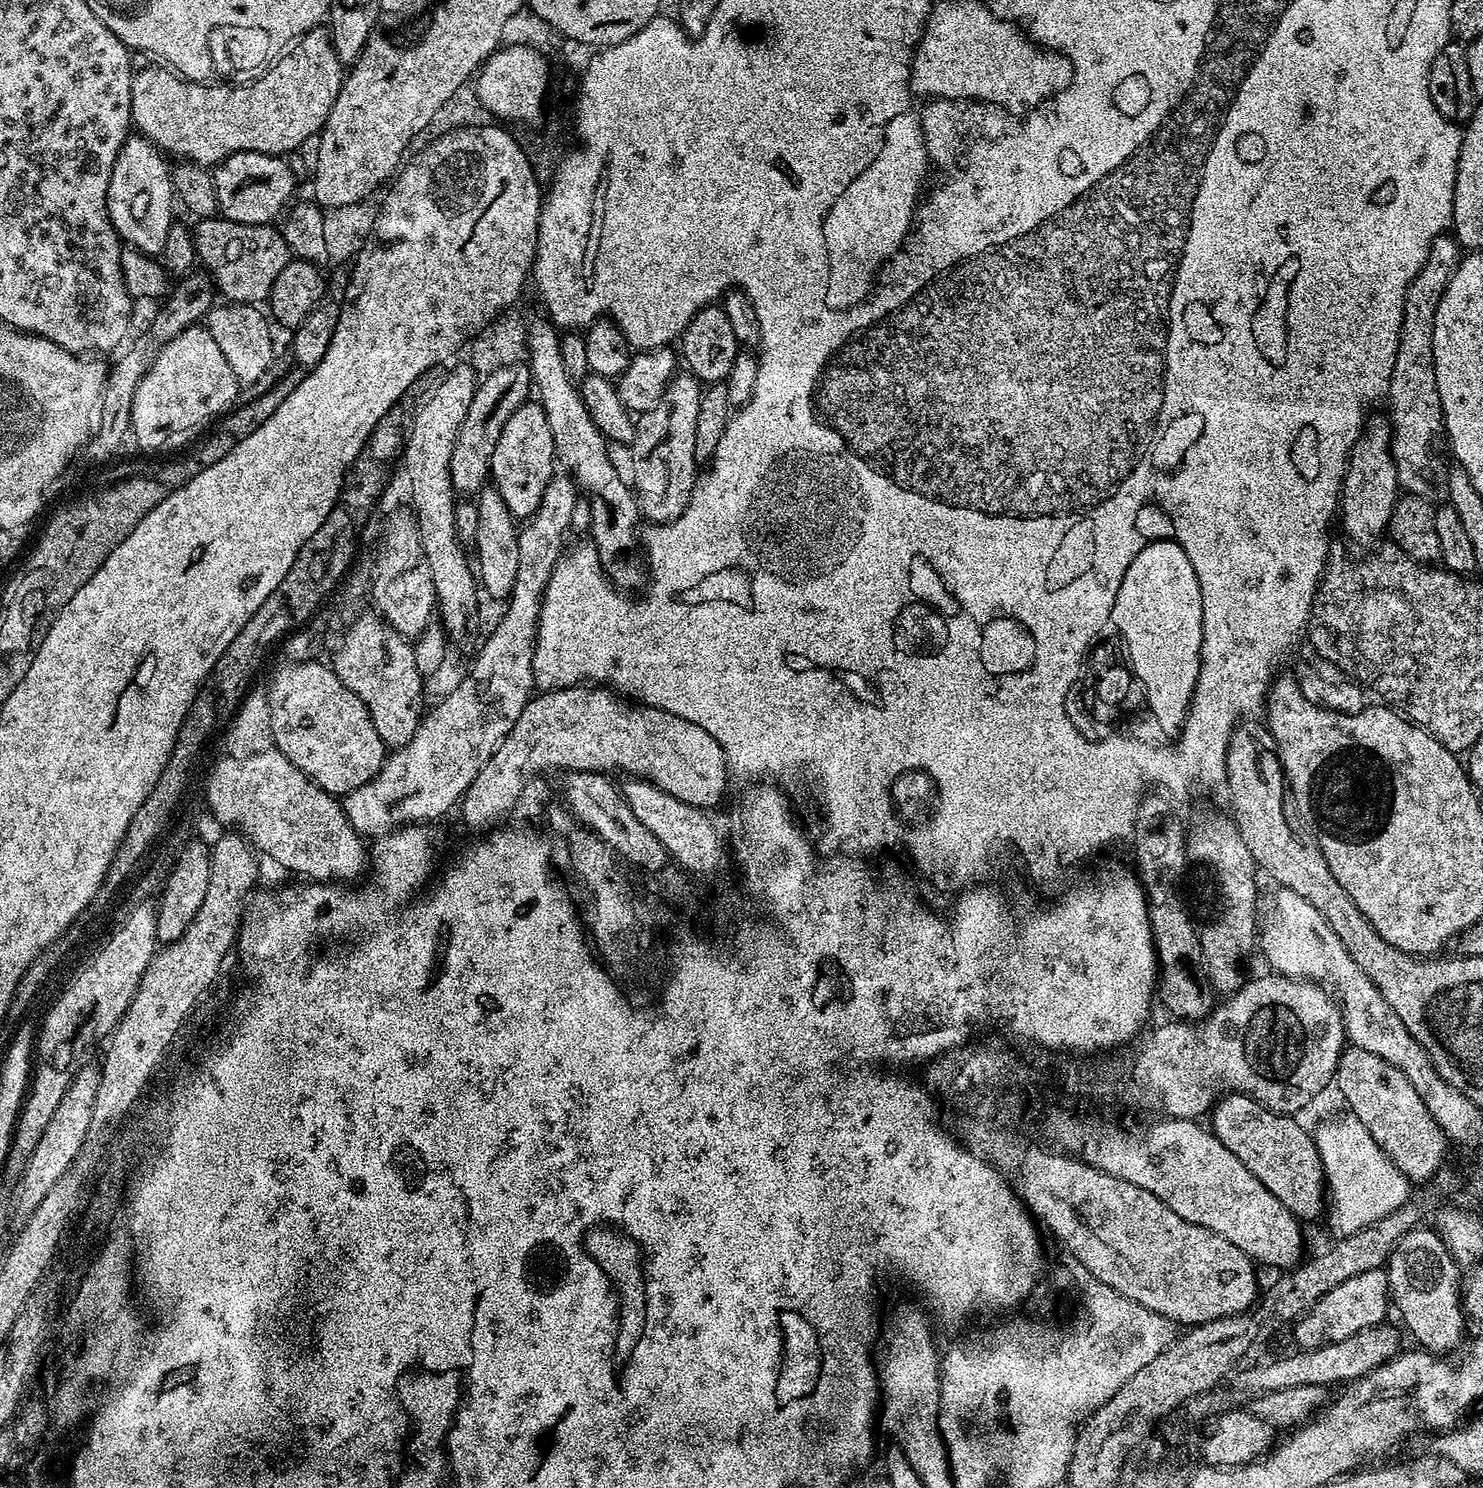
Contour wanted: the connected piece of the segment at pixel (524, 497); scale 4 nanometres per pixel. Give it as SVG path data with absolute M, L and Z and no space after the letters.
M525 402L518 410L514 410L514 414L510 414L506 426L502 426L502 434L498 436L498 446L494 446L490 465L491 483L498 490L498 494L502 494L502 502L506 502L510 514L517 521L527 521L528 517L534 515L538 510L538 506L542 502L542 494L552 481L554 475L552 464L554 465L555 460L554 438L550 434L550 426L546 422L546 414L542 410L542 406L539 402Z

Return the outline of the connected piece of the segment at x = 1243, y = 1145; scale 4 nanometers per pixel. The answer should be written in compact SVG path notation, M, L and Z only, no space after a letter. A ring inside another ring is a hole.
M1233 1091L1221 1096L1224 1097L1221 1100L1219 1097L1211 1109L1212 1124L1210 1123L1210 1131L1218 1138L1218 1142L1222 1142L1222 1146L1226 1146L1226 1150L1230 1150L1230 1154L1234 1154L1234 1158L1238 1158L1238 1162L1242 1162L1242 1166L1246 1166L1246 1170L1250 1170L1250 1174L1254 1174L1254 1178L1258 1178L1297 1219L1307 1222L1319 1215L1321 1217L1326 1210L1326 1181L1324 1164L1316 1149L1313 1133L1309 1129L1307 1132L1296 1121L1299 1119L1295 1115L1274 1113L1252 1096Z

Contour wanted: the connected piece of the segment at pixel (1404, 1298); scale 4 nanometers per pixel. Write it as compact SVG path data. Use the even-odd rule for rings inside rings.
M1426 1227L1413 1228L1397 1242L1386 1263L1388 1288L1395 1311L1397 1308L1404 1319L1403 1327L1406 1332L1408 1327L1409 1334L1420 1343L1417 1345L1433 1354L1452 1354L1448 1352L1465 1343L1462 1268L1439 1232Z

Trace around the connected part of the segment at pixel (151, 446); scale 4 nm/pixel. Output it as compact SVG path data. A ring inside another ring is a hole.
M193 324L177 334L174 340L163 343L131 403L131 435L144 451L150 452L146 454L154 456L181 451L197 441L211 427L212 418L235 407L240 390L237 375L207 327Z

